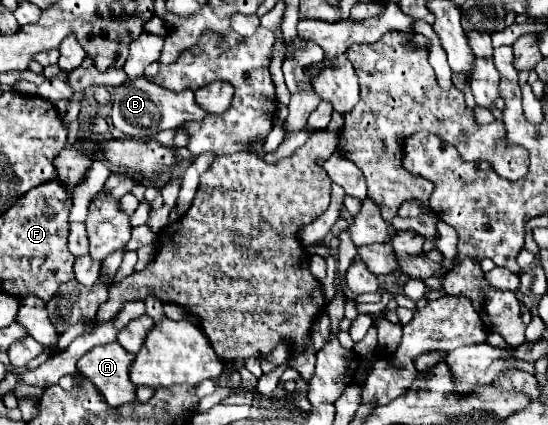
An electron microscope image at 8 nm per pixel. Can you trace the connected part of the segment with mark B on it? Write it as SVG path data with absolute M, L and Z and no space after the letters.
M136 78L132 82L116 86L114 98L112 98L112 114L110 114L112 126L126 136L154 136L162 130L178 128L184 122L200 120L204 116L208 114L204 114L204 110L196 106L192 90L184 90L176 94L170 90L164 90L162 86L156 86L146 78Z

